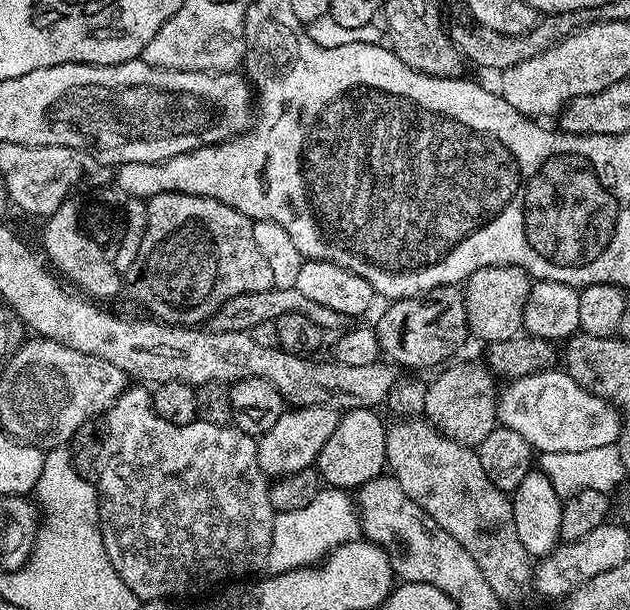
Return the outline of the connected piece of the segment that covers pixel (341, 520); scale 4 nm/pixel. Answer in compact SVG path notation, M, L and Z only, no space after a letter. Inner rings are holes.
M323 487L309 507L275 514L273 543L269 543L266 568L271 573L306 569L309 565L319 564L338 545L358 541L360 537L359 511L352 494L346 489Z

